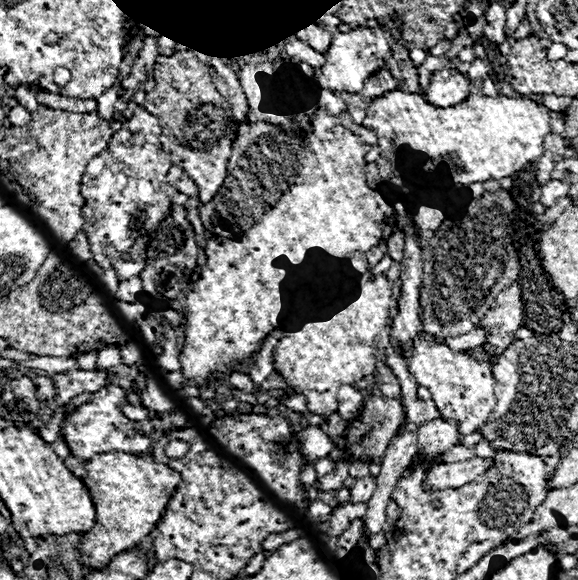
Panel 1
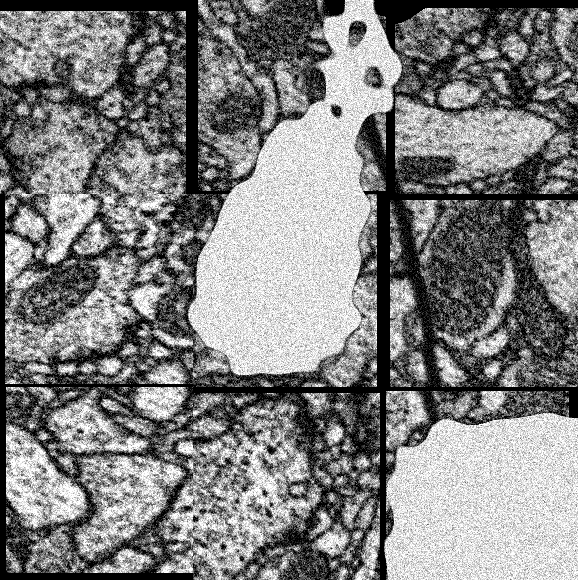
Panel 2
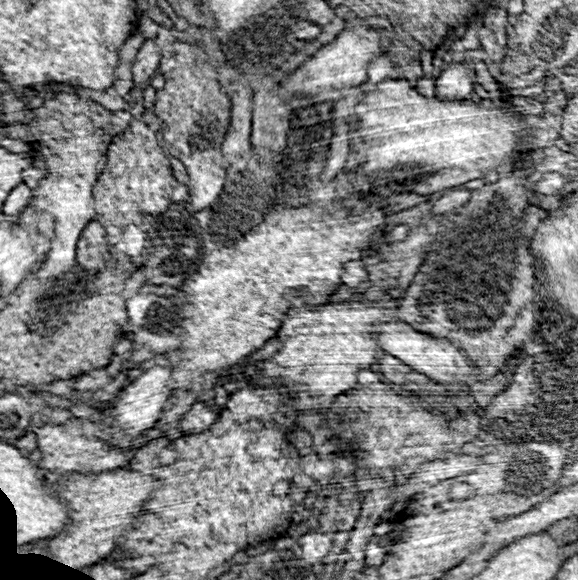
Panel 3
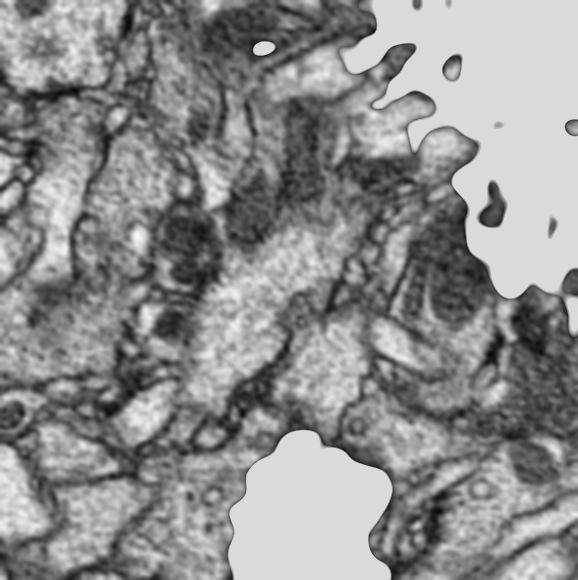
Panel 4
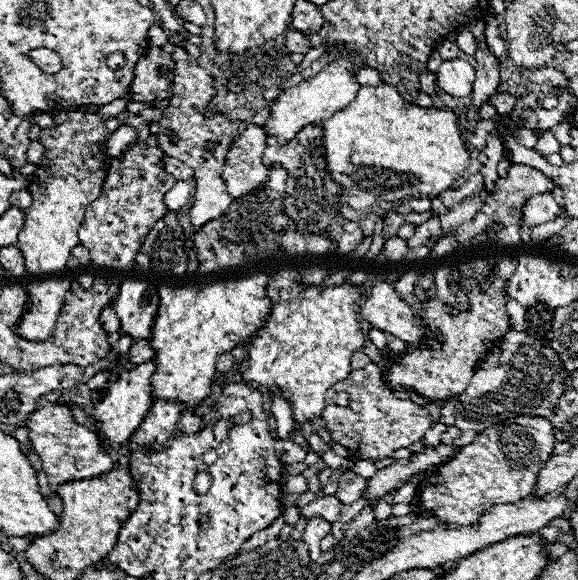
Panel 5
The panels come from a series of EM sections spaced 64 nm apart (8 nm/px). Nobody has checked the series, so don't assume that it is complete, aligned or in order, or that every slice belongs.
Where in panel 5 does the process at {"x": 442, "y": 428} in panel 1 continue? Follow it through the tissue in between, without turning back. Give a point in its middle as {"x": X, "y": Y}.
{"x": 377, "y": 422}

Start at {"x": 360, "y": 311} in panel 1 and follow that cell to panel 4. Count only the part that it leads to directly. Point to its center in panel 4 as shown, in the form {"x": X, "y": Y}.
{"x": 327, "y": 356}

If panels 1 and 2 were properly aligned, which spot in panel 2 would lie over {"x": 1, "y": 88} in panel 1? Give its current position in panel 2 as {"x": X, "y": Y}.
{"x": 1, "y": 79}

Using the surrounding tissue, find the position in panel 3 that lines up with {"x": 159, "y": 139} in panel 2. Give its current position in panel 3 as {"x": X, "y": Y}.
{"x": 154, "y": 137}

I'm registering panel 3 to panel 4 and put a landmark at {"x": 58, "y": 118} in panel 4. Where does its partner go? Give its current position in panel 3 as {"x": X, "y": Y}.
{"x": 58, "y": 117}

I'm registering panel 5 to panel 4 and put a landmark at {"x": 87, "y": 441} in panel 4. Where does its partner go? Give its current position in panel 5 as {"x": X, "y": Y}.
{"x": 86, "y": 431}

